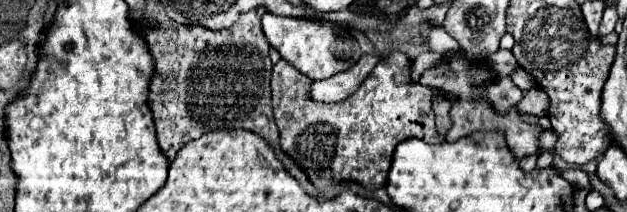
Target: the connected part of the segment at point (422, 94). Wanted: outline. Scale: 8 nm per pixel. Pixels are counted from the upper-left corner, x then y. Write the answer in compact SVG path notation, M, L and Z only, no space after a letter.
M390 55L388 59L384 59L384 63L380 63L380 67L376 67L376 71L368 75L368 79L360 85L360 89L342 103L314 101L310 97L310 85L312 79L298 73L284 59L280 59L272 69L272 105L274 105L276 125L280 129L280 145L298 163L298 167L302 167L310 175L318 191L332 185L332 177L344 181L344 175L370 189L382 187L386 185L390 173L392 153L400 141L410 137L418 137L426 143L444 141L444 137L436 131L436 123L434 123L434 111L432 111L434 89L412 81L412 59L408 55Z

